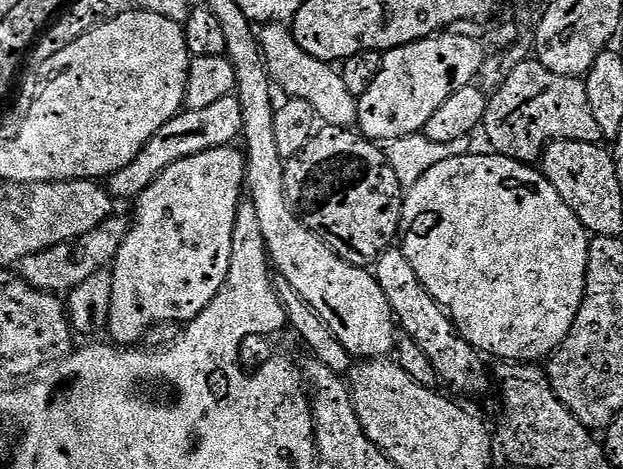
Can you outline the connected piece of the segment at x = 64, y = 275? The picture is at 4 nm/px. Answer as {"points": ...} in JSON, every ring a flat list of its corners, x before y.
{"points":[[113,217,106,220,98,229,90,229,77,239,62,241,42,253,30,253,30,257,22,257,18,264,18,274,21,279,40,291,51,291,53,293,67,293,72,291,86,277,91,277,96,271,103,271,115,259,122,241,128,235,130,223,126,218]]}

